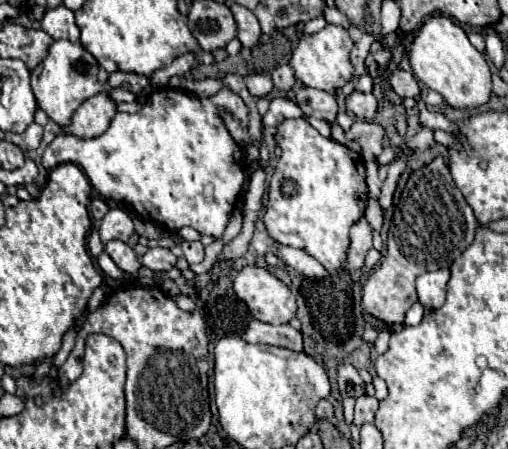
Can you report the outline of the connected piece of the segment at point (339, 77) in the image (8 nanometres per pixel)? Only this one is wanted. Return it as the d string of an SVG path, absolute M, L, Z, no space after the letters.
M326 25L322 31L314 35L306 35L300 39L298 47L292 53L290 65L296 73L296 79L300 79L306 87L316 87L328 93L334 93L336 89L344 87L344 83L352 77L352 65L350 65L350 49L352 49L352 39L346 29L336 27L336 25Z

